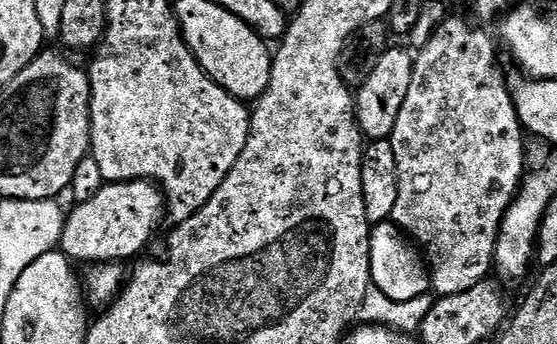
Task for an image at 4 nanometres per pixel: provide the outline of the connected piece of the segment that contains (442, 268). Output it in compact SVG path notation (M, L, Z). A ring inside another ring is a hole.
M456 16L442 21L433 30L432 37L421 46L420 53L418 51L415 53L412 62L412 76L408 80L410 90L406 90L406 102L402 102L402 110L398 110L398 122L394 122L394 130L390 137L394 146L394 162L398 164L398 202L394 202L391 223L395 224L405 236L415 241L419 251L423 253L422 259L428 270L428 282L431 291L437 297L462 294L489 279L494 268L492 258L496 249L500 222L505 211L512 204L512 197L516 194L526 174L526 167L524 168L524 139L526 139L526 133L520 126L520 119L516 113L516 104L512 100L509 81L504 81L504 72L500 69L499 62L496 61L496 44L482 29L475 28L475 26L480 26L475 23L472 24L467 24L466 21L459 20Z

